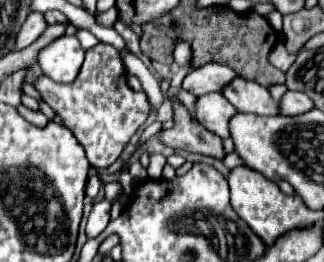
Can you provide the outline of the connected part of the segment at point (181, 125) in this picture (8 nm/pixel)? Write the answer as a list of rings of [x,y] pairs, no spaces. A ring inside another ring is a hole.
[[[177,100],[173,101],[173,109],[175,109],[173,128],[161,132],[161,140],[167,146],[177,148],[177,150],[185,150],[185,152],[197,152],[197,154],[213,156],[219,160],[225,158],[223,142],[219,136],[215,136],[207,128],[199,126],[199,122],[195,122],[191,118],[189,110]]]

